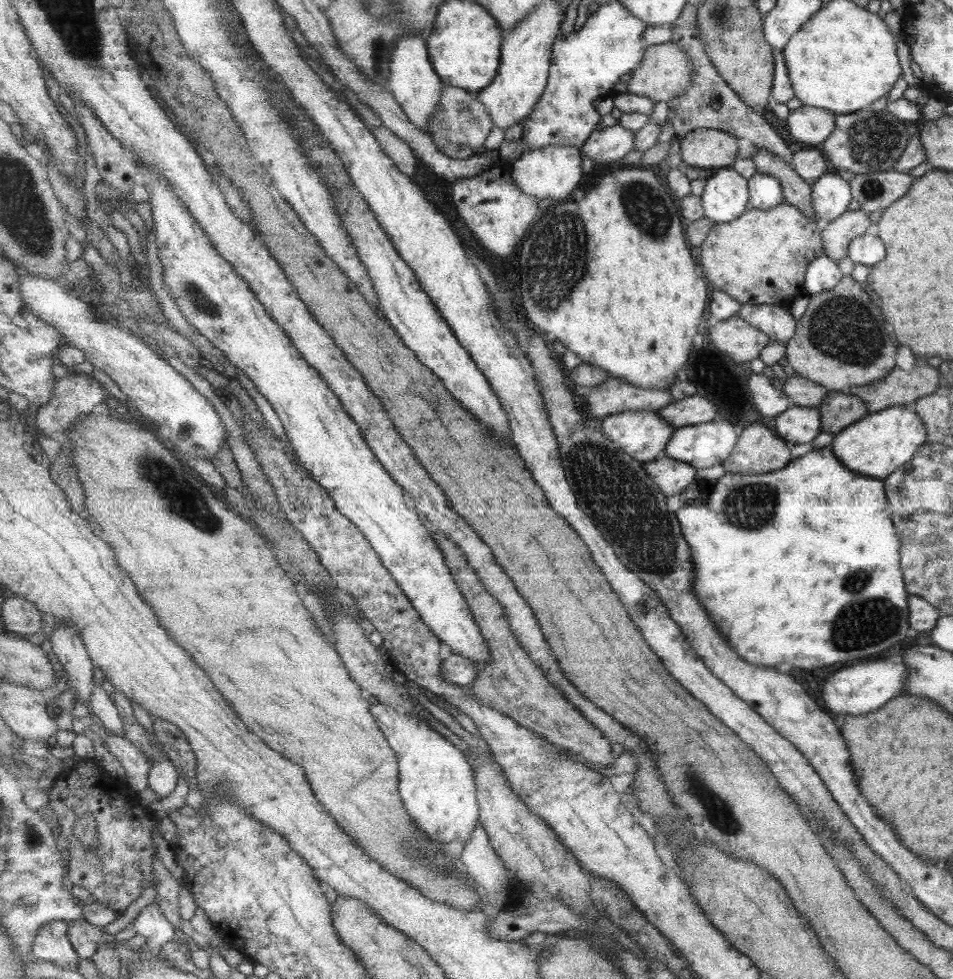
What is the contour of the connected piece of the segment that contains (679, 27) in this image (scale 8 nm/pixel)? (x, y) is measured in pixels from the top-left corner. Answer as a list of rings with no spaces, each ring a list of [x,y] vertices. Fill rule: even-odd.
[[[687,4],[681,16],[674,22],[671,42],[682,46],[690,55],[690,63],[694,66],[694,80],[692,85],[674,100],[668,101],[670,108],[669,120],[674,127],[675,137],[680,141],[695,129],[717,129],[726,131],[736,138],[751,140],[756,148],[769,150],[778,155],[786,163],[791,160],[791,152],[785,142],[775,134],[771,124],[763,118],[763,114],[755,111],[738,95],[737,91],[723,78],[714,65],[712,58],[706,51],[706,43],[702,39],[702,30],[698,19],[701,5]]]

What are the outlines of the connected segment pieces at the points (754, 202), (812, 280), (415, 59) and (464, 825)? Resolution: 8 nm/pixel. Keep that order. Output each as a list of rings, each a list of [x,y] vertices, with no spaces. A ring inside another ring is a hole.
[[[757,173],[750,183],[750,206],[761,210],[771,210],[784,202],[779,181],[770,174]]]
[[[823,254],[807,264],[803,279],[804,292],[810,295],[831,290],[842,277],[836,262],[829,260]]]
[[[416,32],[416,34],[404,36],[396,44],[390,69],[392,75],[389,87],[395,98],[400,102],[409,120],[429,133],[430,122],[442,101],[442,90],[445,84],[430,59],[427,34]]]
[[[381,702],[371,705],[371,712],[391,748],[398,754],[401,774],[399,792],[410,818],[421,831],[425,831],[425,835],[431,836],[435,844],[456,842],[466,846],[480,822],[476,772],[471,762],[457,746],[431,729],[422,719]]]

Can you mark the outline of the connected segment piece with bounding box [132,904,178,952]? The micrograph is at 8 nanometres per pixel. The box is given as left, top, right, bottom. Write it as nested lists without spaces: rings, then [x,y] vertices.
[[[153,904],[143,908],[132,923],[133,930],[144,936],[147,947],[155,952],[178,936],[176,926],[166,917],[162,907],[163,905]]]

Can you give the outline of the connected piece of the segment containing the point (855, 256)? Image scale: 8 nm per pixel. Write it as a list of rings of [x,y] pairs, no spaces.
[[[870,224],[861,236],[849,241],[847,256],[855,264],[863,264],[866,267],[873,266],[879,260],[883,260],[885,250],[883,250],[881,242],[882,239],[878,237],[876,225]]]

